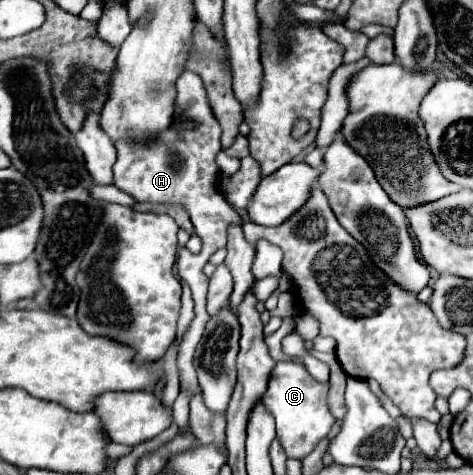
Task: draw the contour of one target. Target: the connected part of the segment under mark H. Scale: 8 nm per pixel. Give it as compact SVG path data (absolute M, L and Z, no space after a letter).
M184 72L180 74L180 78L176 80L176 106L178 110L182 110L188 118L192 118L198 126L194 130L176 130L174 126L170 126L168 130L164 130L150 146L134 146L130 142L116 142L116 150L118 150L118 158L114 164L114 186L118 186L120 190L128 192L130 196L134 196L138 202L178 202L186 208L186 212L190 214L192 226L194 226L194 234L202 240L202 252L200 254L190 254L188 250L180 250L178 256L178 274L180 278L184 278L192 290L192 298L196 302L194 312L196 318L192 320L182 344L180 344L180 352L178 352L178 372L180 372L180 394L172 406L172 416L174 422L182 428L188 424L188 402L192 398L192 394L200 392L198 380L196 380L196 370L192 368L192 354L196 344L202 340L202 332L208 320L206 314L206 298L208 292L208 278L203 274L203 268L208 258L226 246L226 238L228 238L228 228L232 226L232 222L240 222L242 218L238 216L238 212L226 202L226 198L222 196L222 192L218 190L218 178L220 178L220 170L216 164L216 154L222 150L220 146L220 124L216 122L212 108L208 104L204 86L202 86L202 78L196 72Z

